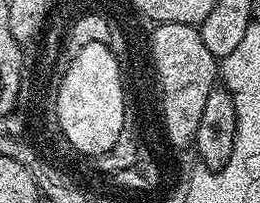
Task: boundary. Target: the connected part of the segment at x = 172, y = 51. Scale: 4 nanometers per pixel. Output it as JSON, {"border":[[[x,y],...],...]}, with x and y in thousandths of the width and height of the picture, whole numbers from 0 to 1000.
{"border":[[[665,99],[600,128],[581,177],[592,187],[604,315],[615,320],[635,409],[646,655],[696,744],[754,700],[765,586],[781,586],[796,468],[812,468],[842,379],[842,300],[812,271],[812,251],[796,251],[762,128],[708,123]]]}

